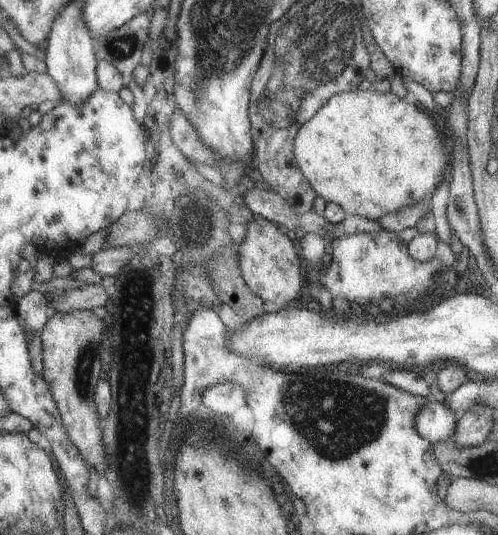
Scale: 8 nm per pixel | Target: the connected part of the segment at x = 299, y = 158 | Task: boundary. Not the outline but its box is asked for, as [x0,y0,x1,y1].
[293,88,446,221]

